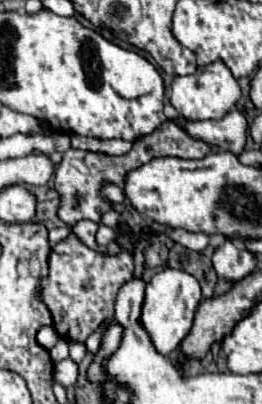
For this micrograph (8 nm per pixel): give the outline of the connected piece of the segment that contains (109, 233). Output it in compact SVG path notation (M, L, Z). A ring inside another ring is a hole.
M100 224L100 230L96 234L96 242L100 242L100 248L106 248L110 242L116 240L116 236L118 236L118 232L114 228Z

